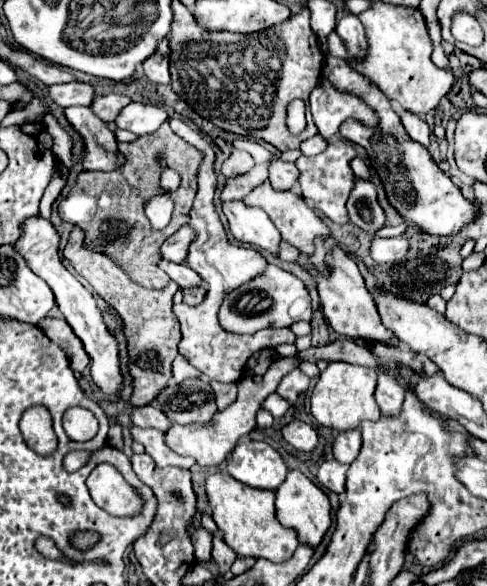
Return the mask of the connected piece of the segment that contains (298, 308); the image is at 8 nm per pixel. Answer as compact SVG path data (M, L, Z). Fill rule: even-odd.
M267 265L263 273L259 273L249 283L233 289L225 295L219 307L219 323L229 333L245 333L253 335L265 327L289 327L295 321L309 321L311 319L311 299L305 285L291 273Z

